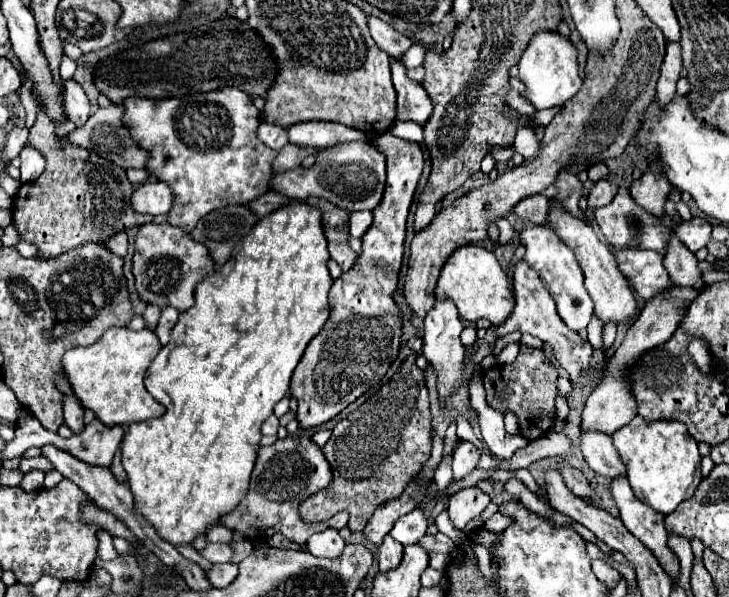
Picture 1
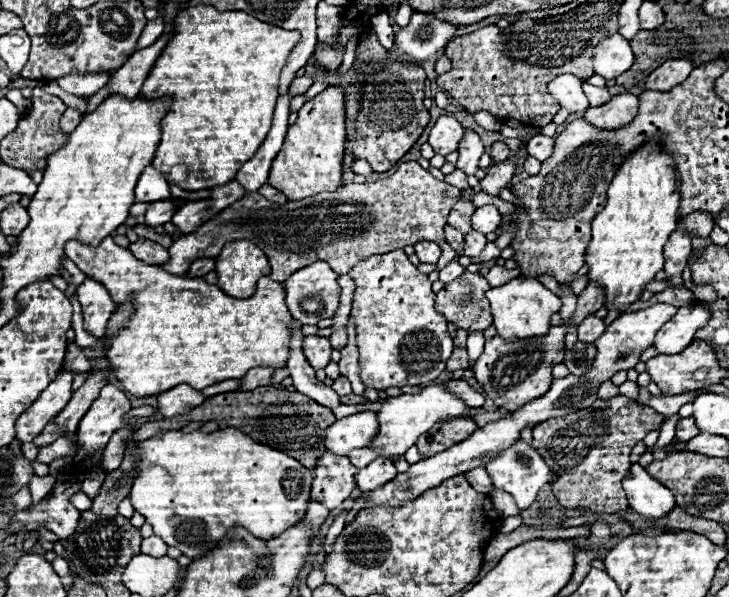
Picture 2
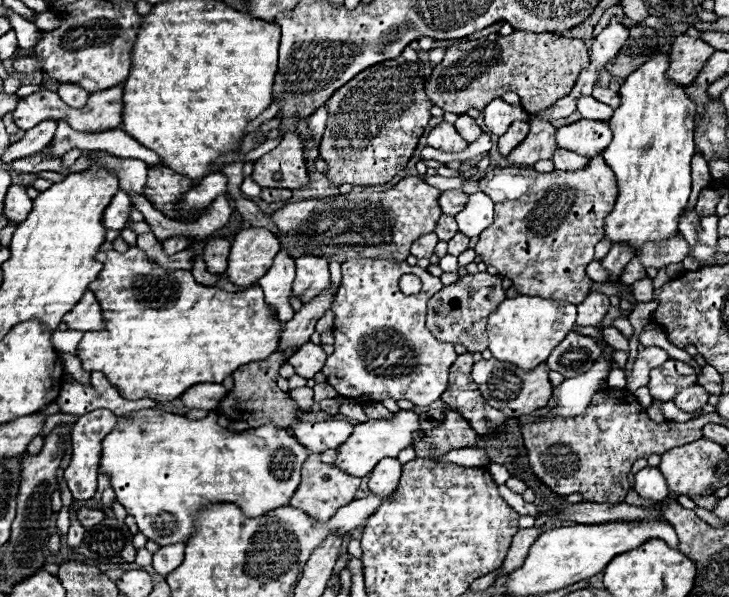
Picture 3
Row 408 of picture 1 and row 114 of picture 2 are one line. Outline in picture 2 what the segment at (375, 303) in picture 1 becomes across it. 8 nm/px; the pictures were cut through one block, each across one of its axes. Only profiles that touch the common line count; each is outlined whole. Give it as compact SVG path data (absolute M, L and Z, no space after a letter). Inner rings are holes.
M330 86L300 108L298 120L288 128L282 150L272 162L268 184L286 194L288 200L334 192L342 186L344 140L344 94L342 88Z

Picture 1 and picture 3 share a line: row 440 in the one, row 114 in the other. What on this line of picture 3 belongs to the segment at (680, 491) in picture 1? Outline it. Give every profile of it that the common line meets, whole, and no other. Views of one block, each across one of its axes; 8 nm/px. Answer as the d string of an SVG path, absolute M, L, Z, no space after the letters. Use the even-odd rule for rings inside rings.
M654 52L634 70L620 88L622 104L610 120L612 142L602 152L618 180L618 200L606 216L606 238L626 242L632 248L646 240L658 242L678 232L678 216L690 196L690 162L694 158L696 102L688 98L686 86L666 78L670 56Z

